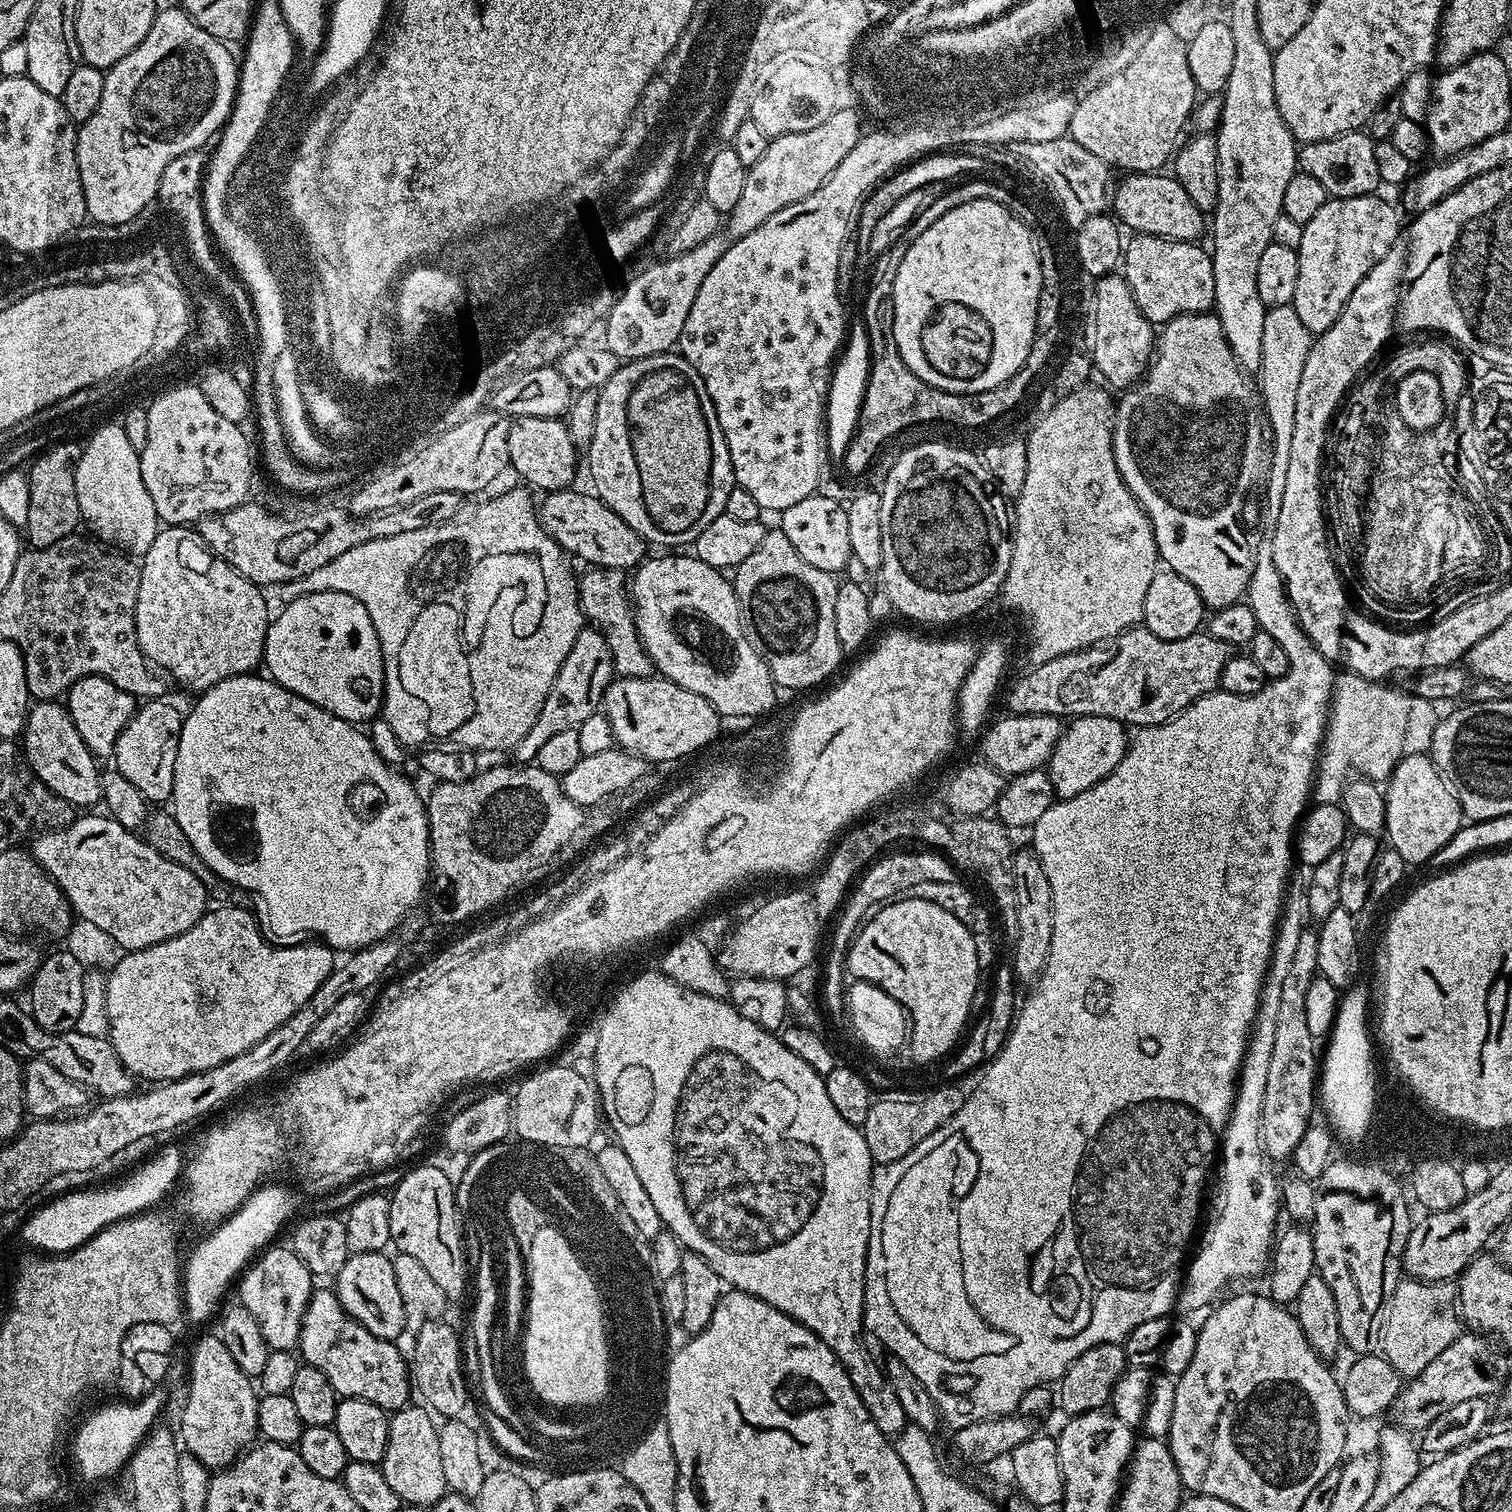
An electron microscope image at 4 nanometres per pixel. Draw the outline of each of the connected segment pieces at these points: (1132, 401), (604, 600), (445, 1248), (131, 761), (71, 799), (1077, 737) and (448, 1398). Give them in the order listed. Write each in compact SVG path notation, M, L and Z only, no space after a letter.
M1199 312L1189 316L1176 316L1159 329L1148 371L1143 379L1136 381L1134 386L1134 390L1127 393L1128 400L1122 401L1121 404L1119 401L1118 423L1112 429L1112 453L1120 466L1120 476L1127 480L1128 489L1136 495L1138 503L1143 504L1144 512L1152 522L1156 550L1161 561L1168 560L1167 571L1176 572L1179 576L1184 576L1186 582L1193 584L1200 592L1205 609L1219 610L1230 606L1239 601L1242 594L1247 593L1248 577L1252 576L1256 569L1256 544L1252 542L1248 544L1248 536L1240 525L1240 511L1244 508L1242 502L1247 498L1248 491L1267 477L1272 465L1274 441L1257 381L1237 364L1226 334L1219 324L1219 318L1215 314Z
M592 566L587 569L585 576L578 580L580 607L587 619L606 638L610 646L612 661L616 667L616 676L623 678L642 678L653 675L652 659L644 651L644 643L636 629L636 618L630 595L630 580L622 568L601 568Z
M428 1162L422 1163L421 1168L412 1168L396 1184L396 1189L390 1192L390 1238L391 1247L396 1252L410 1254L427 1270L430 1278L438 1282L442 1294L446 1294L449 1302L456 1302L464 1296L464 1291L470 1288L470 1268L466 1255L465 1237L460 1237L461 1221L458 1219L457 1189L446 1178L442 1171L436 1170Z
M161 698L141 703L122 730L114 753L115 771L120 772L126 782L138 786L149 802L167 801L174 786L174 758L178 758L182 712L168 702Z
M37 700L28 709L28 717L24 719L24 731L22 733L22 755L31 768L33 774L41 780L48 789L58 798L62 798L66 803L75 806L80 810L88 810L91 804L99 805L102 797L100 795L100 774L101 769L96 768L98 764L97 757L92 755L86 742L82 742L82 734L74 726L70 718L67 707L56 700Z
M1078 716L1069 719L1046 765L1057 797L1061 800L1074 798L1074 794L1082 794L1082 790L1090 790L1098 782L1102 782L1102 778L1110 775L1118 762L1122 762L1129 743L1129 729L1114 718Z
M443 1319L427 1320L414 1334L416 1349L412 1356L416 1359L410 1368L410 1376L414 1388L420 1391L425 1405L437 1417L456 1418L468 1404L468 1384L464 1381L464 1364L460 1361L460 1340L450 1325L444 1324Z

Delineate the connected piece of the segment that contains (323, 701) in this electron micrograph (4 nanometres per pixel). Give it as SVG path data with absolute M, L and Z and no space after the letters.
M311 592L305 596L299 596L296 600L289 600L283 605L280 613L275 613L274 619L269 623L266 642L264 643L263 667L268 667L267 675L276 683L281 684L286 690L314 702L314 706L322 706L330 714L334 714L343 720L349 720L351 724L360 726L365 722L371 722L381 715L384 703L384 655L382 646L378 642L378 630L374 630L374 622L370 622L370 614L366 614L366 606L358 598L354 598L345 592Z

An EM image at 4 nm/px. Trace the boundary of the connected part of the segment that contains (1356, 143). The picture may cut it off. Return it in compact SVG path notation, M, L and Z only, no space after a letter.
M1364 130L1338 134L1322 142L1300 144L1298 168L1299 171L1310 174L1317 182L1322 182L1322 186L1326 186L1329 197L1341 200L1355 196L1371 196L1381 187L1378 178L1378 161L1374 158L1375 145L1376 140Z

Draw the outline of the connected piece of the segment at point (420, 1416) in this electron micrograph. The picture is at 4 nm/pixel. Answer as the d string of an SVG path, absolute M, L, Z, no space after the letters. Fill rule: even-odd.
M405 1406L391 1413L388 1422L388 1441L382 1467L386 1483L405 1505L431 1509L449 1491L446 1474L442 1471L442 1453L438 1447L440 1429L427 1407ZM433 1420L433 1421L432 1421Z

